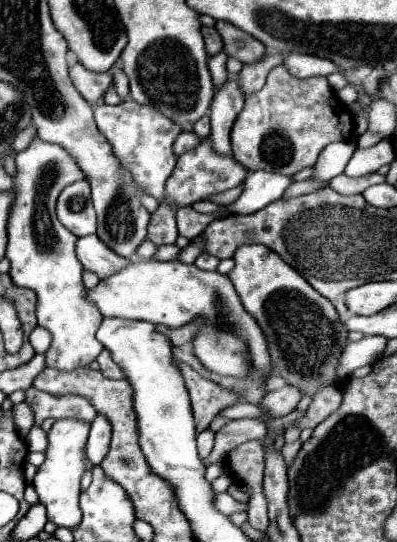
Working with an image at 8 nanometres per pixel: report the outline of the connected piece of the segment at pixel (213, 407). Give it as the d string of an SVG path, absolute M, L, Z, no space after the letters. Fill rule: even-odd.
M174 361L174 365L180 369L186 389L190 393L192 401L192 411L194 411L194 423L196 423L196 433L202 433L210 427L212 419L226 407L234 405L240 395L232 389L224 389L214 381L202 379L190 365L182 361Z

